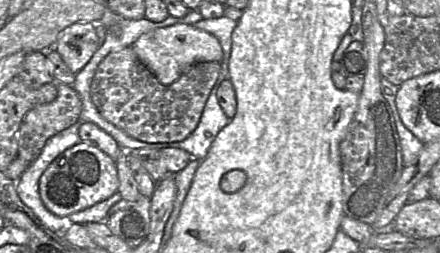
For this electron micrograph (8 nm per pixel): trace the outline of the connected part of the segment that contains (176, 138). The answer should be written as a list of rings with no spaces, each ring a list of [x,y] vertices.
[[[128,46],[109,53],[100,62],[90,85],[90,97],[101,116],[129,136],[148,143],[180,142],[197,127],[220,70],[219,62],[199,62],[172,84],[163,85]]]

